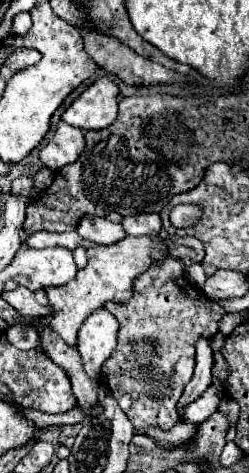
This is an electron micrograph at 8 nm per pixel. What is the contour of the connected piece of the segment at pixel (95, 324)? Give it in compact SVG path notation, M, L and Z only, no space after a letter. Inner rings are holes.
M105 308L95 310L79 330L77 350L83 358L85 372L95 382L101 382L101 366L117 346L117 330L117 318Z

